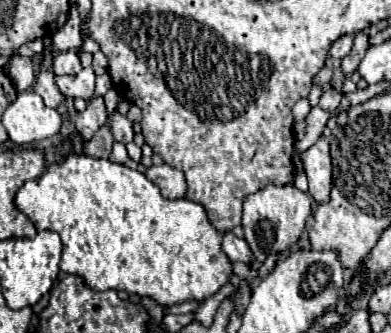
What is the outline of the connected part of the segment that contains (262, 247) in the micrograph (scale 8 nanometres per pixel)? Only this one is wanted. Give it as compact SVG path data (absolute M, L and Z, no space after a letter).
M268 184L266 188L250 194L244 200L244 214L242 214L242 228L244 238L250 244L254 262L262 264L270 254L288 252L304 232L306 218L312 214L312 202L308 194L300 192L296 186L274 186Z

